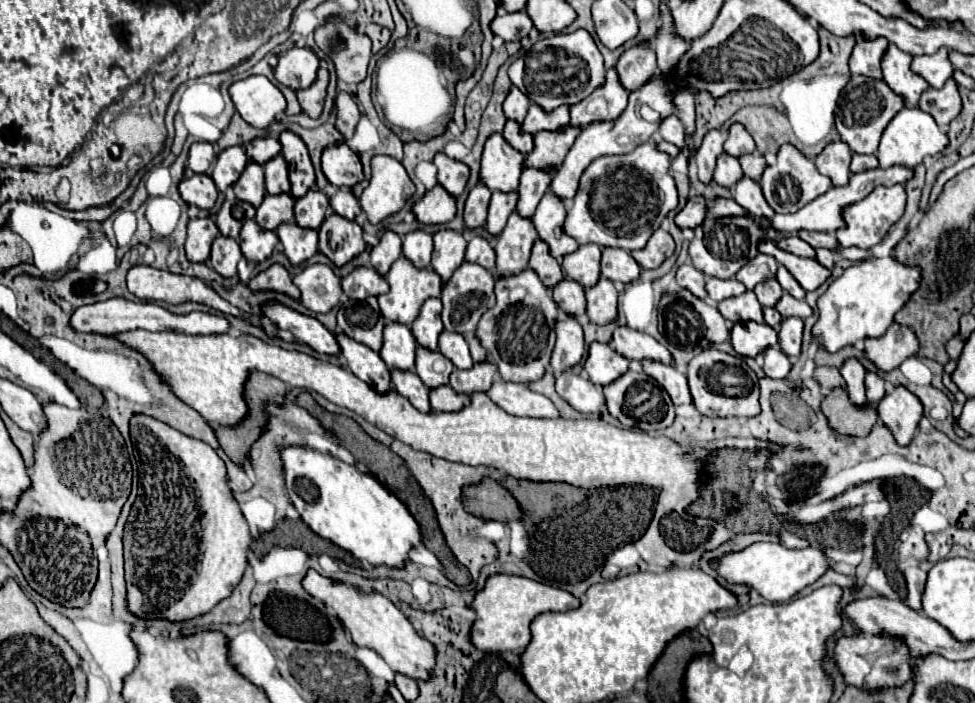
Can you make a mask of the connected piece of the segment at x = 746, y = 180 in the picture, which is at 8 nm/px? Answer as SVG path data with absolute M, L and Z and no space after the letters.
M743 176L737 184L735 184L735 190L733 190L733 198L739 206L743 206L749 214L755 214L755 216L767 216L767 218L773 218L775 212L773 208L767 204L763 192L761 192L761 184L749 176Z

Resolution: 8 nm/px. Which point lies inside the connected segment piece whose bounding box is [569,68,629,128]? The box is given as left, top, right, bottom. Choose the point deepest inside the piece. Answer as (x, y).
(606, 102)

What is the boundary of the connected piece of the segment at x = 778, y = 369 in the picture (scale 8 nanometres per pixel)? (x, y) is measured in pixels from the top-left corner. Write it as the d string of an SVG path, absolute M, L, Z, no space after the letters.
M767 346L761 352L761 360L763 360L761 368L769 378L785 378L791 370L791 360L783 356L783 352L777 346Z

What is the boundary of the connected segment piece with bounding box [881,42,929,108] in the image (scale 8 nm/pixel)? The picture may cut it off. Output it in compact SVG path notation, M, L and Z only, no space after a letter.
M889 42L883 58L883 80L891 86L893 92L899 92L905 100L905 106L915 106L919 96L929 88L927 80L923 80L917 72L911 70L911 54L895 48L895 44Z

